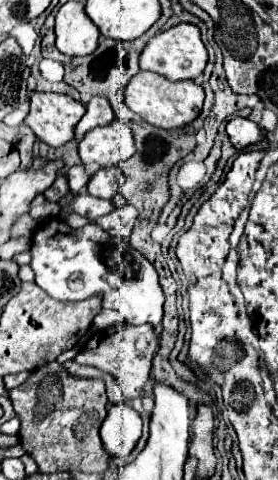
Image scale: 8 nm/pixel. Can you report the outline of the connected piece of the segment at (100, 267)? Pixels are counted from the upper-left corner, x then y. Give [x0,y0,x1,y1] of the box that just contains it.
[29,219,165,325]

